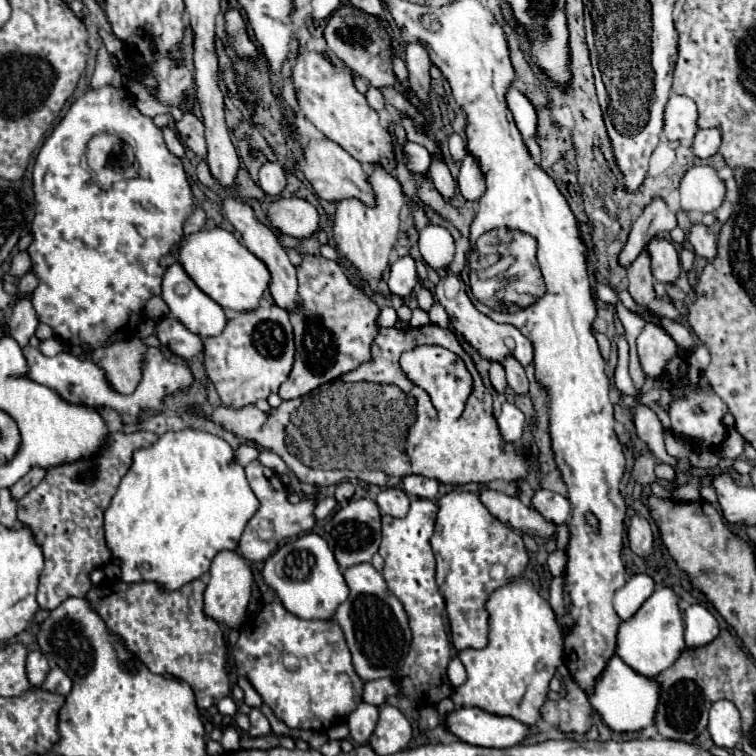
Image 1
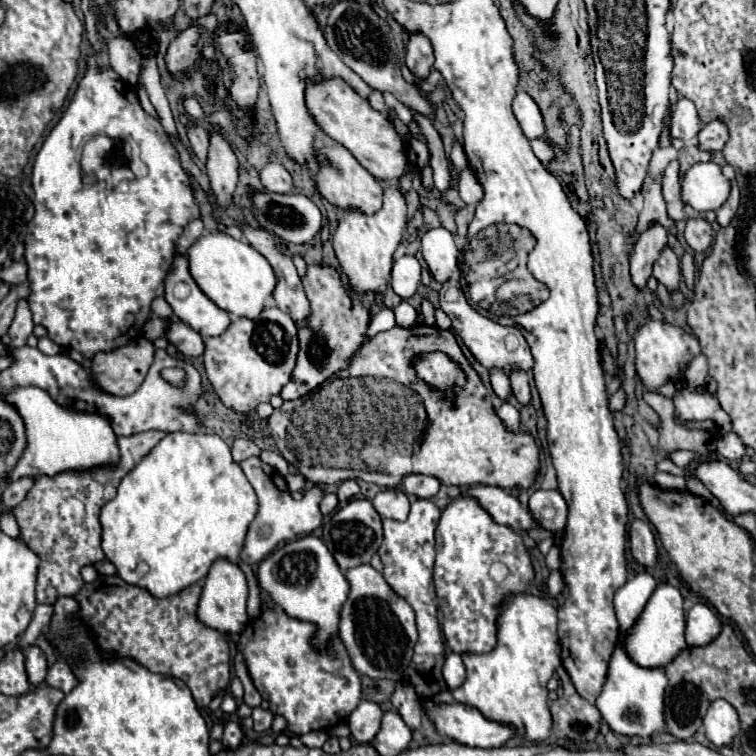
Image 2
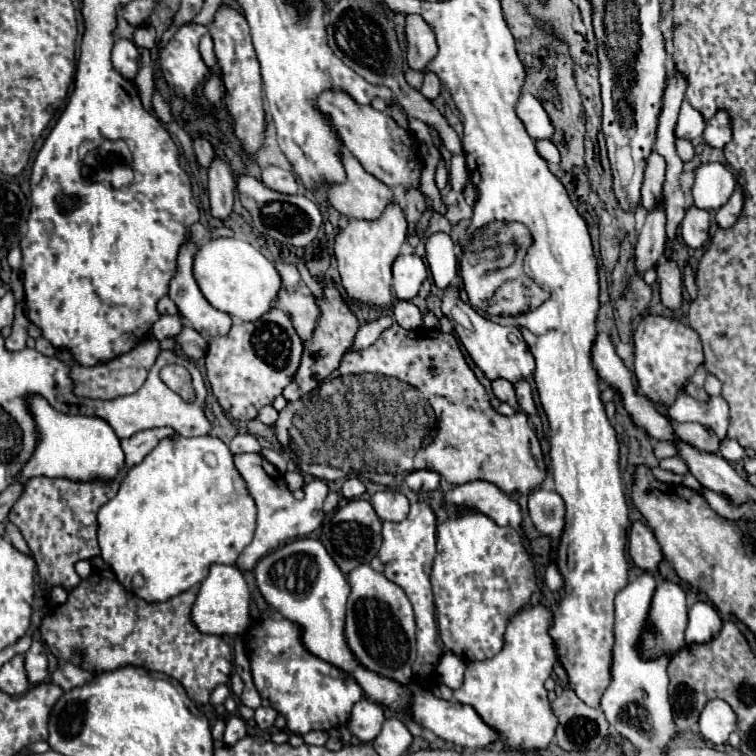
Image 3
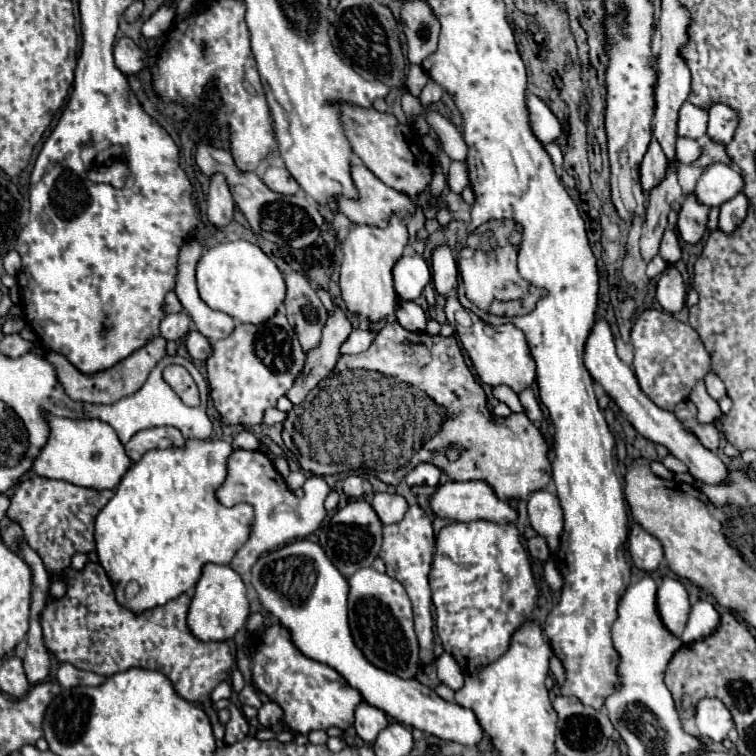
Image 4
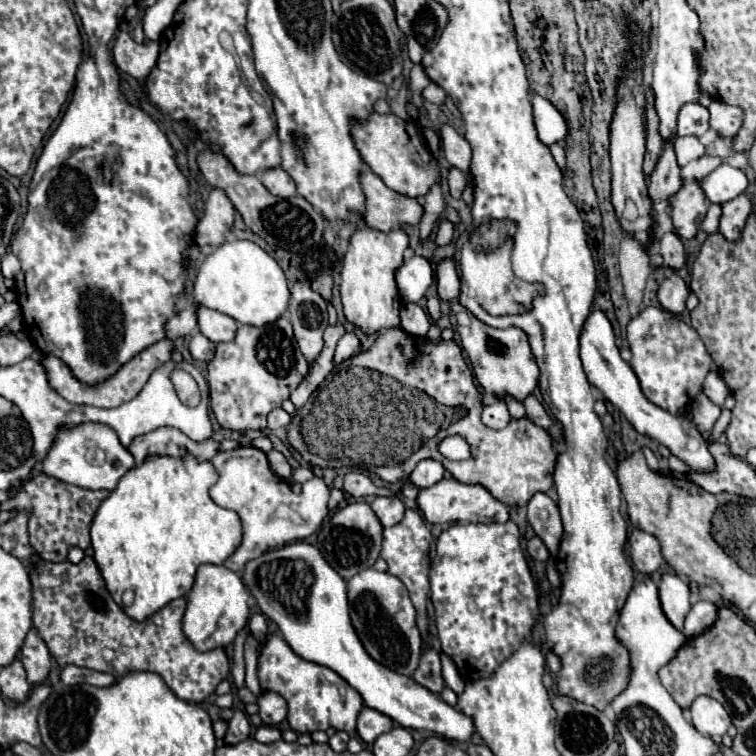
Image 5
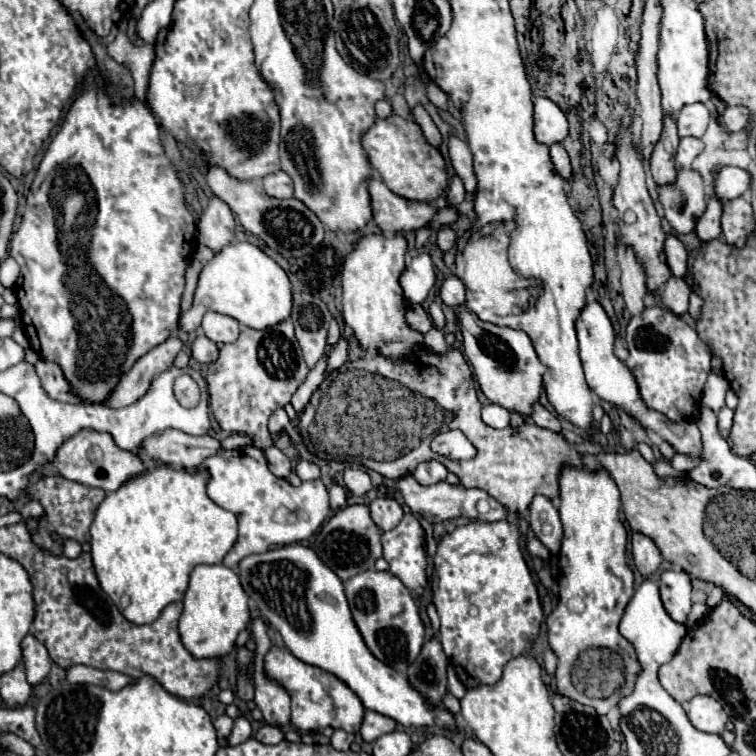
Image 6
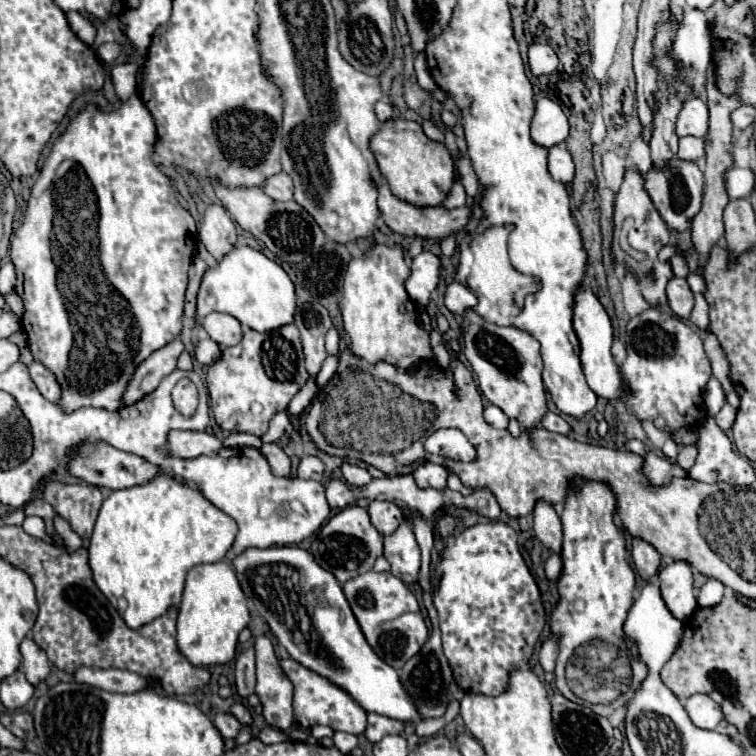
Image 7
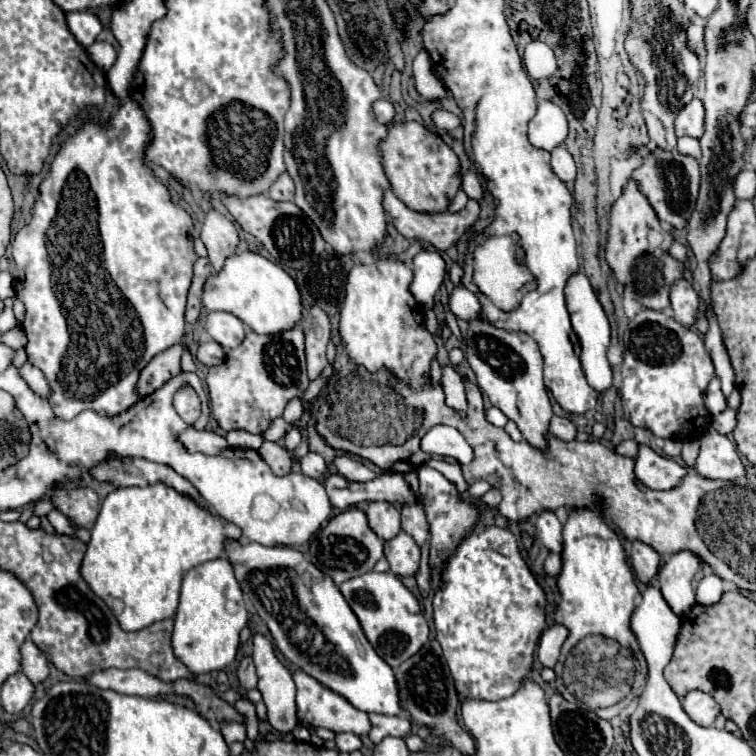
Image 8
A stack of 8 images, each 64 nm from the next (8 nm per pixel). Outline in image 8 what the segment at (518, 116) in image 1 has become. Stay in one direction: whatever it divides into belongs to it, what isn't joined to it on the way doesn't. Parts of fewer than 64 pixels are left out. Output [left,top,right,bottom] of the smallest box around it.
[528,102,568,150]

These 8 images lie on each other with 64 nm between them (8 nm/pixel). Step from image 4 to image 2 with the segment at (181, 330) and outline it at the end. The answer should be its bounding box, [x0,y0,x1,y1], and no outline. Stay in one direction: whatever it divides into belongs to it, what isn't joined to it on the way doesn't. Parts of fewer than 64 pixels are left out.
[142,318,168,340]

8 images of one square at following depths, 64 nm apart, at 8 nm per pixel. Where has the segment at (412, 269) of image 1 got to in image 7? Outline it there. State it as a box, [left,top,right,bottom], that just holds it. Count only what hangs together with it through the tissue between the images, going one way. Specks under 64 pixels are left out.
[406,252,440,306]

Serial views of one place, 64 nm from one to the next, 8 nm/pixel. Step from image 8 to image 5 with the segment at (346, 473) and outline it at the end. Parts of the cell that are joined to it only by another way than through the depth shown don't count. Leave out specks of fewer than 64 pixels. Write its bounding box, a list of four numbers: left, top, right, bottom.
[344,472,396,498]

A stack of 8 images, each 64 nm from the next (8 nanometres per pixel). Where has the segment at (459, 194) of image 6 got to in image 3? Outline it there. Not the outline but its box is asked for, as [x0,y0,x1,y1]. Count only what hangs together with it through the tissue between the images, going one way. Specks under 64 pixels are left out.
[450,152,468,192]

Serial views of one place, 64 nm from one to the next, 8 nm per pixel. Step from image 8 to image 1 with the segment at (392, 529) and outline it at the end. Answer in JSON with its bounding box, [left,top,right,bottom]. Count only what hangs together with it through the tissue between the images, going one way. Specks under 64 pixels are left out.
[376,488,410,518]

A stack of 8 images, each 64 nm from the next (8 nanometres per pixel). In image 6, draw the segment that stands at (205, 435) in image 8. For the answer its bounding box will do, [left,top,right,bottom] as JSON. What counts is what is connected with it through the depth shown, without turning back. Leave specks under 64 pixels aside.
[138,430,220,468]

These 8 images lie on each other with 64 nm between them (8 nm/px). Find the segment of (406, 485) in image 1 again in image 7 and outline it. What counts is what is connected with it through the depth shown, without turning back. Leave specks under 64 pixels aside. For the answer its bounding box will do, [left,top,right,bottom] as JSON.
[412,464,446,488]

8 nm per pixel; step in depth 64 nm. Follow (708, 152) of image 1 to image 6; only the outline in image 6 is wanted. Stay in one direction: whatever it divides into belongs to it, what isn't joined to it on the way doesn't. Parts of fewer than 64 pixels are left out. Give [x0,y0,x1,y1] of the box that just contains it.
[712,106,748,132]

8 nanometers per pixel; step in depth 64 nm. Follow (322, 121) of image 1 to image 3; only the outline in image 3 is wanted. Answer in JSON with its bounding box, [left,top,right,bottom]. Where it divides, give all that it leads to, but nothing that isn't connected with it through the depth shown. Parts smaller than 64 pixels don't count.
[314,88,420,186]

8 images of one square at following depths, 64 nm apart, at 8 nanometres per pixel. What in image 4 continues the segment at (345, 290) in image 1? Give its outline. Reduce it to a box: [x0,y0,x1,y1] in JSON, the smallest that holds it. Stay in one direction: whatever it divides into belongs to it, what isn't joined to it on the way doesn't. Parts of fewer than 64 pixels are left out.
[286,304,352,404]

